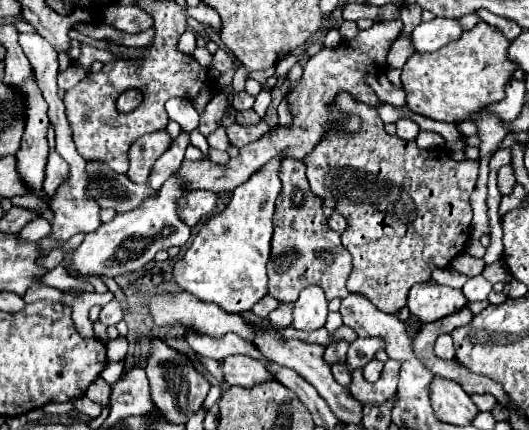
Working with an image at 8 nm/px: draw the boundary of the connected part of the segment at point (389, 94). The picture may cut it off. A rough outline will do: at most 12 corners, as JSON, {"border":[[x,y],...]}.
{"border":[[385,73],[367,75],[373,91],[397,109],[405,105],[405,91],[391,85]]}

